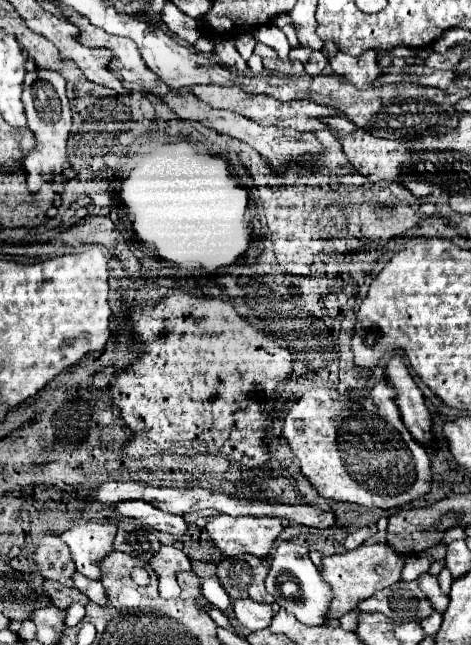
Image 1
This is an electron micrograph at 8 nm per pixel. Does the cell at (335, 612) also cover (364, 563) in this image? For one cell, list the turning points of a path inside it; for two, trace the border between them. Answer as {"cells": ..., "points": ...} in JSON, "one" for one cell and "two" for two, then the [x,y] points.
{"cells":"one","points":[[344,595]]}

